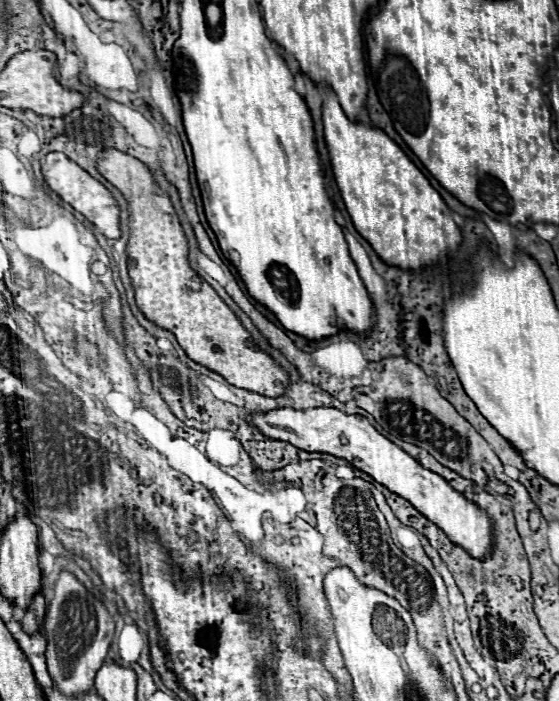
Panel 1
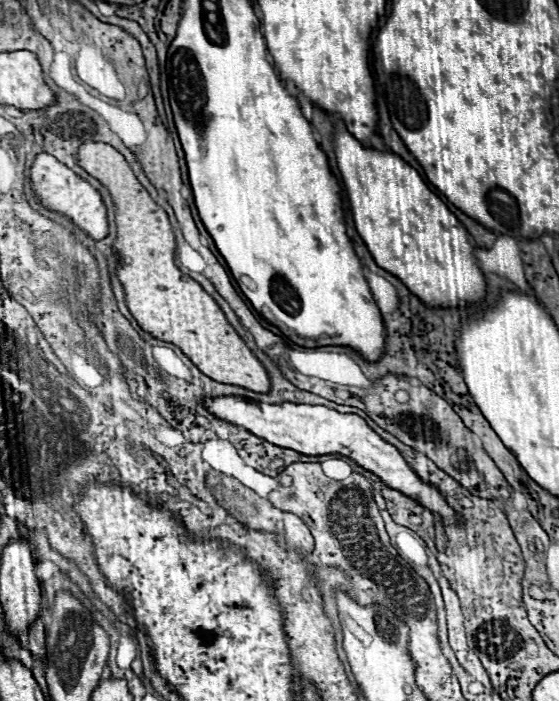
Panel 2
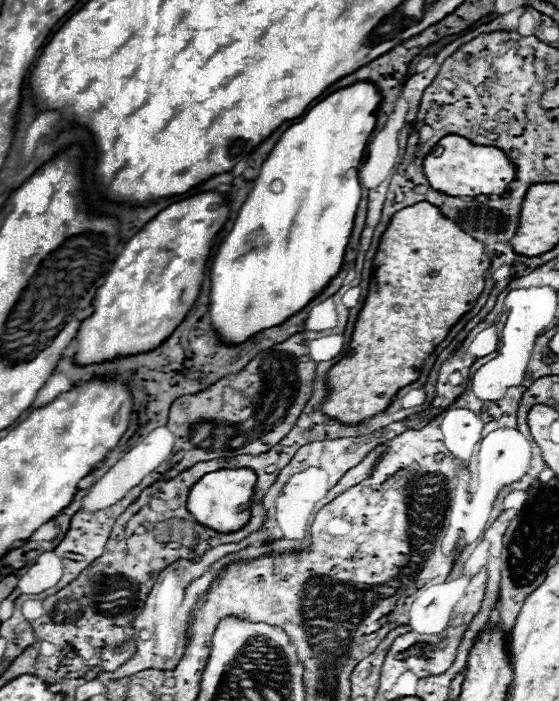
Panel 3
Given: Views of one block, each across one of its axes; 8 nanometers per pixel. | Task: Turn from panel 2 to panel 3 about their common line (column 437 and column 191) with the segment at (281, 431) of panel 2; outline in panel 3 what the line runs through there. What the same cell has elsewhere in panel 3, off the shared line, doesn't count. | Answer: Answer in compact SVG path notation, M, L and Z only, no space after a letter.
M220 468L216 472L208 472L190 488L188 510L200 524L218 532L238 530L250 518L250 498L254 494L254 486L256 474L250 468Z

